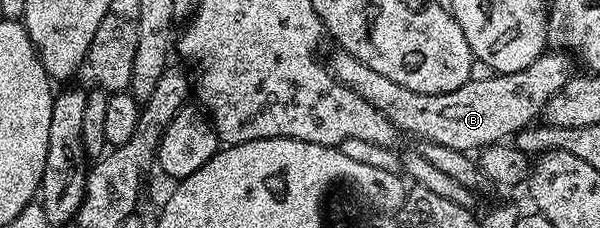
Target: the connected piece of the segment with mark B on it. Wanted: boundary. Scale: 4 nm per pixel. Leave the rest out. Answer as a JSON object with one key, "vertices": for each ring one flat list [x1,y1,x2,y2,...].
{"vertices":[[333,49,329,59,327,55,327,66,340,83,347,85,347,89,359,93,359,97,363,97,363,101,367,101,367,105,375,105,375,109,379,113,383,113,383,117,387,117,387,121,396,125,398,132,405,134,406,131,407,134,414,135,415,138,421,139,420,141,425,143,447,145,447,149,473,153,492,143,508,140,518,131,530,126,536,120,533,118,536,115,538,118,544,112,547,101,551,101,551,97,555,97,555,93,559,93,559,89,563,89,565,82,571,78,568,58,570,59,570,56,564,50,549,49,538,59,531,61,531,65,527,65,527,69,519,69,519,73,507,73,506,75,493,73,488,76,490,79,473,77,468,83,451,93,435,93,434,95,415,93,415,89,406,89,404,85,383,77,383,73,378,73,376,69,371,69,371,65,363,65,363,61,359,61,359,57,340,49]]}

